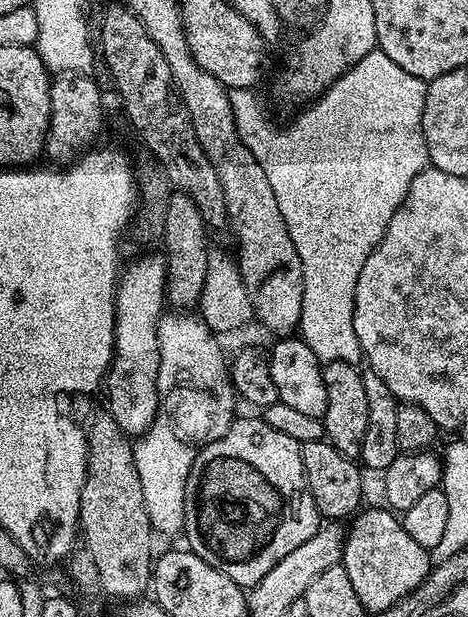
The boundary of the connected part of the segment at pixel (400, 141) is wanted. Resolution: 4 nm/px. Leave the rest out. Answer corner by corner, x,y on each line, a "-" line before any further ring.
376,48
372,52
368,52
368,56
361,58
352,69
346,71
345,74
341,74
327,90
317,95
307,105
311,105
307,110
300,111
287,126
282,126
279,130
277,124
270,119
265,104
254,95
255,91
253,89
229,91
232,116
236,120
236,132
240,136
240,140
248,148
248,152
252,152
252,156
256,156
260,168
264,168
264,176
268,176
268,180
272,183
272,192
276,196
276,204
280,204
280,216
284,216
288,236
292,236
292,244
296,244
296,256
300,256
302,275
304,276
304,296
302,297
302,311
298,321
298,330
300,331
300,337
308,344
308,348
312,348
312,352
316,352
319,362
323,364
327,362
352,362
358,364
363,361
362,345
358,342
356,328
352,324
356,280
360,280
360,268
364,268
364,260
368,260
368,256
384,236
384,232
388,228
396,208
400,208
412,180
416,180
416,176
420,171
427,169
430,157
426,151
424,132
422,131
422,113
424,112
426,88
427,83
416,76
411,76
408,72
404,72
404,68
400,68
400,64
388,60
388,56
384,56
384,52

